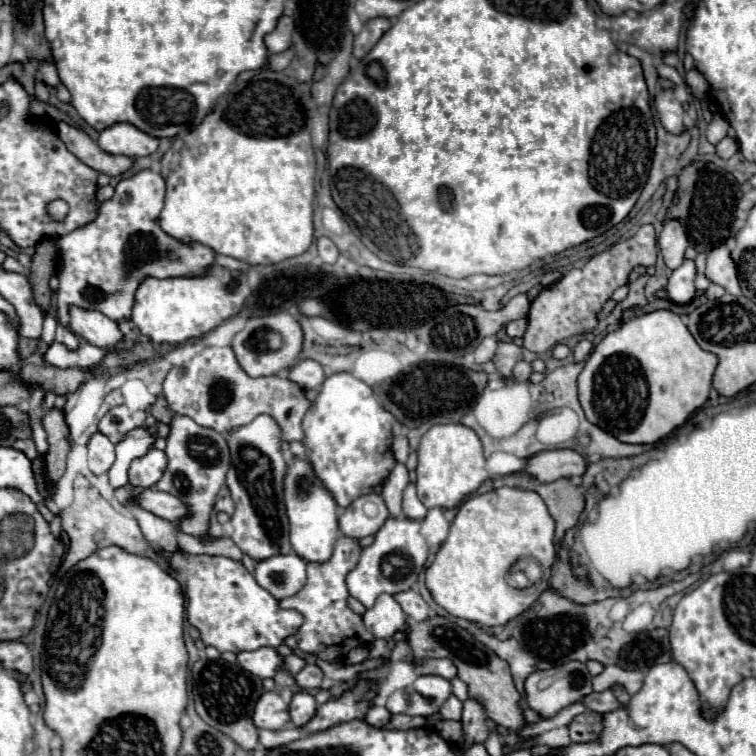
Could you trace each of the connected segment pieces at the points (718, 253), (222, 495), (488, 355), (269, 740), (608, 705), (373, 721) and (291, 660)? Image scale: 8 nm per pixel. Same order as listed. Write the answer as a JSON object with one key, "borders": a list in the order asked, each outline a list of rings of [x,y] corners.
{"borders":[[[[720,245],[716,249],[712,249],[708,253],[708,261],[706,261],[706,271],[704,275],[724,287],[730,295],[740,295],[740,281],[738,281],[738,271],[736,271],[736,265],[730,257],[730,251],[726,245]]],[[[226,487],[220,489],[218,493],[218,501],[216,501],[216,511],[226,511],[228,515],[234,513],[234,501],[230,499],[230,491]]],[[[486,337],[486,339],[476,347],[476,351],[474,351],[474,359],[476,359],[476,363],[486,363],[488,359],[492,359],[496,347],[498,347],[496,337]]],[[[290,727],[290,729],[280,729],[280,731],[260,731],[260,745],[266,749],[274,749],[274,747],[292,743],[300,737],[302,737],[300,727]]],[[[606,689],[602,693],[592,691],[590,695],[586,695],[586,699],[582,699],[582,703],[590,711],[596,711],[596,713],[608,713],[608,711],[614,711],[614,709],[620,707],[620,703],[616,701],[616,697],[612,695],[612,689]]],[[[374,705],[366,715],[366,723],[372,725],[372,727],[382,727],[388,721],[390,721],[390,711],[386,707],[382,707],[382,705]]],[[[290,655],[290,657],[286,657],[286,663],[284,663],[284,669],[286,671],[290,671],[292,675],[296,675],[298,671],[302,671],[302,667],[306,665],[306,661],[302,659],[302,657],[298,657],[298,655]]]]}

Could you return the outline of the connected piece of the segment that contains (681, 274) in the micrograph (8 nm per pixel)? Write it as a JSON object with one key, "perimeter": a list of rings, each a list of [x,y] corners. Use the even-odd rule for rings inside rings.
{"perimeter":[[[688,259],[678,269],[672,271],[672,275],[668,279],[668,285],[666,285],[668,297],[678,305],[690,303],[696,295],[694,277],[696,277],[696,267],[694,267],[694,261]]]}

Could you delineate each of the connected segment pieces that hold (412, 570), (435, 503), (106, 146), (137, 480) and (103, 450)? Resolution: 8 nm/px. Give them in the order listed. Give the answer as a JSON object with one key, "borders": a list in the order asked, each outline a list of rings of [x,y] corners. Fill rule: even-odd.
{"borders":[[[[388,517],[384,527],[376,533],[374,543],[362,549],[362,557],[356,569],[350,571],[346,579],[348,591],[354,599],[358,599],[364,607],[370,609],[376,597],[382,593],[396,595],[408,591],[418,581],[418,575],[424,569],[426,559],[428,559],[428,545],[420,535],[420,521],[412,521],[406,517],[400,519]]],[[[448,423],[448,425],[434,425],[430,427],[418,447],[418,499],[432,509],[454,509],[462,503],[462,499],[470,493],[474,493],[486,479],[486,459],[482,455],[482,443],[478,435],[460,423]]],[[[116,123],[104,129],[98,137],[98,145],[102,151],[110,155],[126,155],[126,157],[146,157],[156,153],[158,139],[146,135],[130,123]]],[[[150,449],[144,457],[134,459],[134,463],[130,465],[130,471],[128,471],[130,483],[140,489],[154,487],[166,469],[166,463],[168,463],[168,459],[166,459],[164,451]]],[[[96,431],[88,441],[88,467],[94,475],[106,473],[114,463],[114,443]]]]}

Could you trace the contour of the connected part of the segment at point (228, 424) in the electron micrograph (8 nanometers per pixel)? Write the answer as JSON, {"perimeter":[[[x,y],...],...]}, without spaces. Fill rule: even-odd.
{"perimeter":[[[206,347],[188,363],[172,367],[164,379],[164,397],[176,415],[186,415],[202,427],[228,435],[234,427],[254,421],[258,415],[270,415],[282,433],[282,441],[300,441],[304,437],[300,421],[310,407],[302,387],[282,375],[252,379],[238,365],[232,347]]]}

